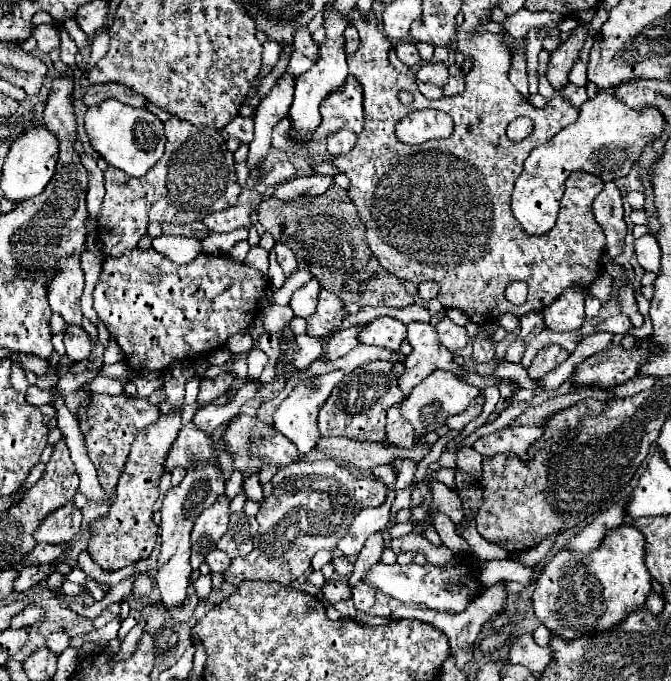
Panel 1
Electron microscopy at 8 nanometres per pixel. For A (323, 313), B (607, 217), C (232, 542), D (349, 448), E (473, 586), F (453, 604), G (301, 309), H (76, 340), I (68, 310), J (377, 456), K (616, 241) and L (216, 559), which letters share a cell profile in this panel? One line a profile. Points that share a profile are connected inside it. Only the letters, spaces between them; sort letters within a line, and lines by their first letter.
A
B K
C
D J
E F
G
H
I
L

